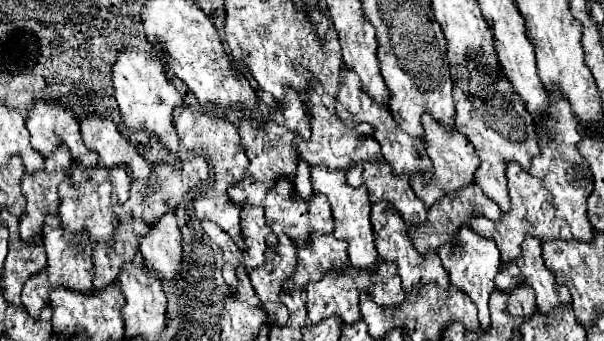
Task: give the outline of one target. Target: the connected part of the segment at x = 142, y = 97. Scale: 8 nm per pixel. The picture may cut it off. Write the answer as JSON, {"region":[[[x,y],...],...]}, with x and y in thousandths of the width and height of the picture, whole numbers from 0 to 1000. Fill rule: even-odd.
{"region":[[[207,141],[204,152],[197,152],[194,182],[187,194],[187,252],[207,370],[217,370],[220,381],[243,381],[273,440],[293,452],[296,405],[286,370],[286,328],[303,305],[303,282],[280,240],[273,194],[267,188],[267,176],[260,176],[260,158],[230,152],[227,141]]]}

